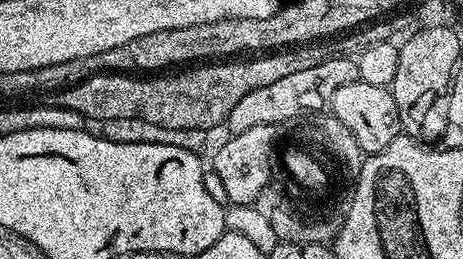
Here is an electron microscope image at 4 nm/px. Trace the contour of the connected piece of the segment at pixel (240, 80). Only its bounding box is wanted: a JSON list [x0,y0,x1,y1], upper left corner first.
[51,17,399,129]

